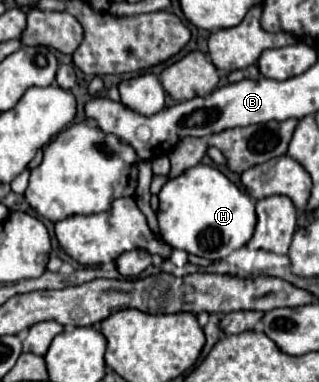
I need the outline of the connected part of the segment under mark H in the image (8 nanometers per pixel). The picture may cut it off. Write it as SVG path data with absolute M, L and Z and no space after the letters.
M202 163L176 179L168 179L158 197L158 225L162 241L172 249L182 249L210 261L222 261L232 251L244 247L254 235L254 227L258 223L254 201L224 173Z

